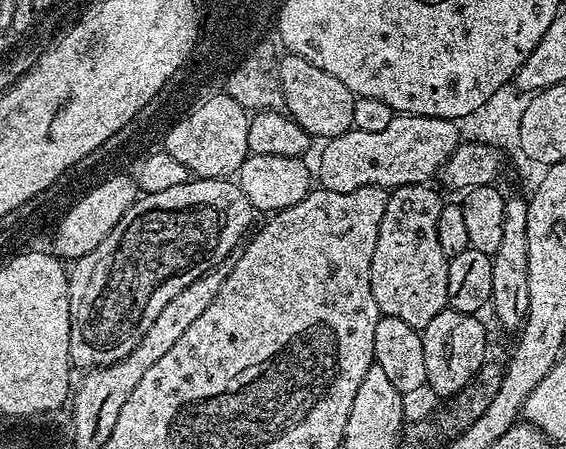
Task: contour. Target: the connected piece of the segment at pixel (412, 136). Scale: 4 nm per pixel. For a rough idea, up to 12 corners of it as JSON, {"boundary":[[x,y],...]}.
{"boundary":[[394,115],[324,141],[320,187],[429,184],[463,136],[452,120]]}

